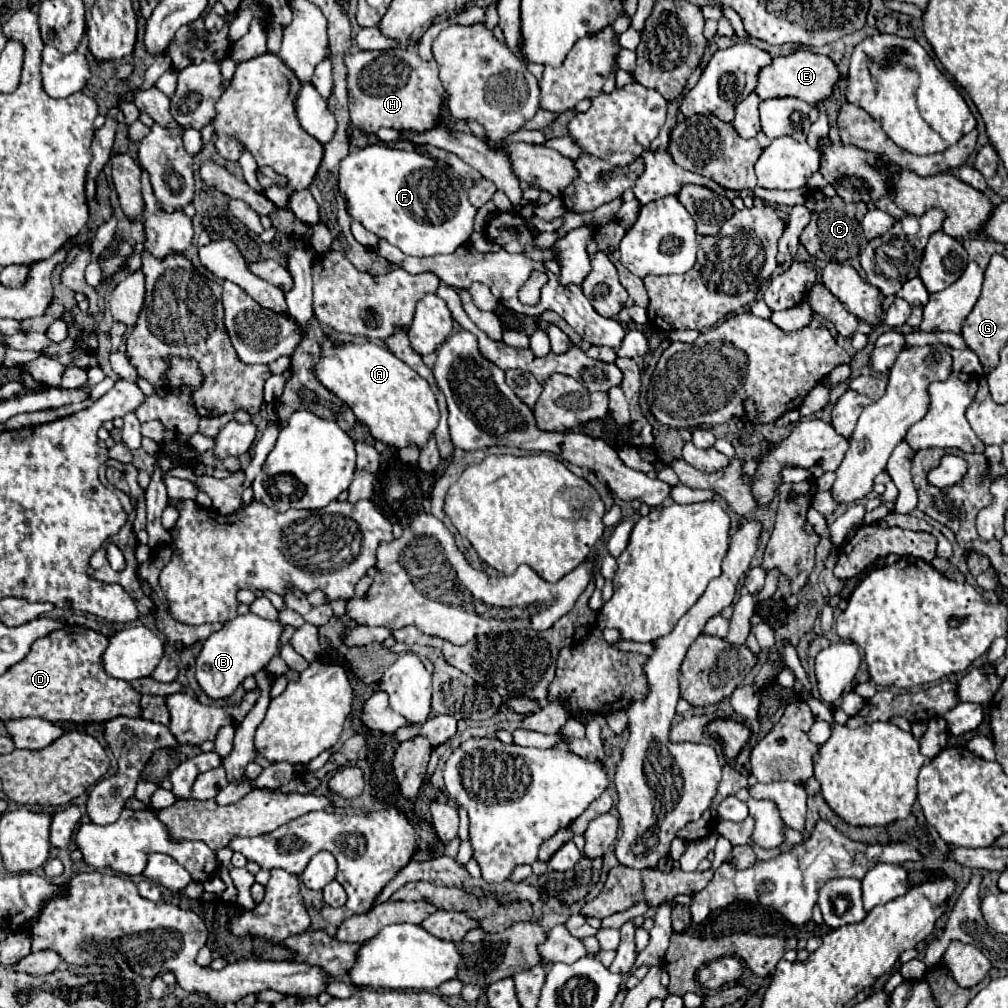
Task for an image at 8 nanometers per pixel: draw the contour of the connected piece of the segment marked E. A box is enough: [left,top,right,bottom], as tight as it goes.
[756,50,840,106]

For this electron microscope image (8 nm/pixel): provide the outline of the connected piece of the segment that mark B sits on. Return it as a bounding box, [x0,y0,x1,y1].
[196,612,282,698]

